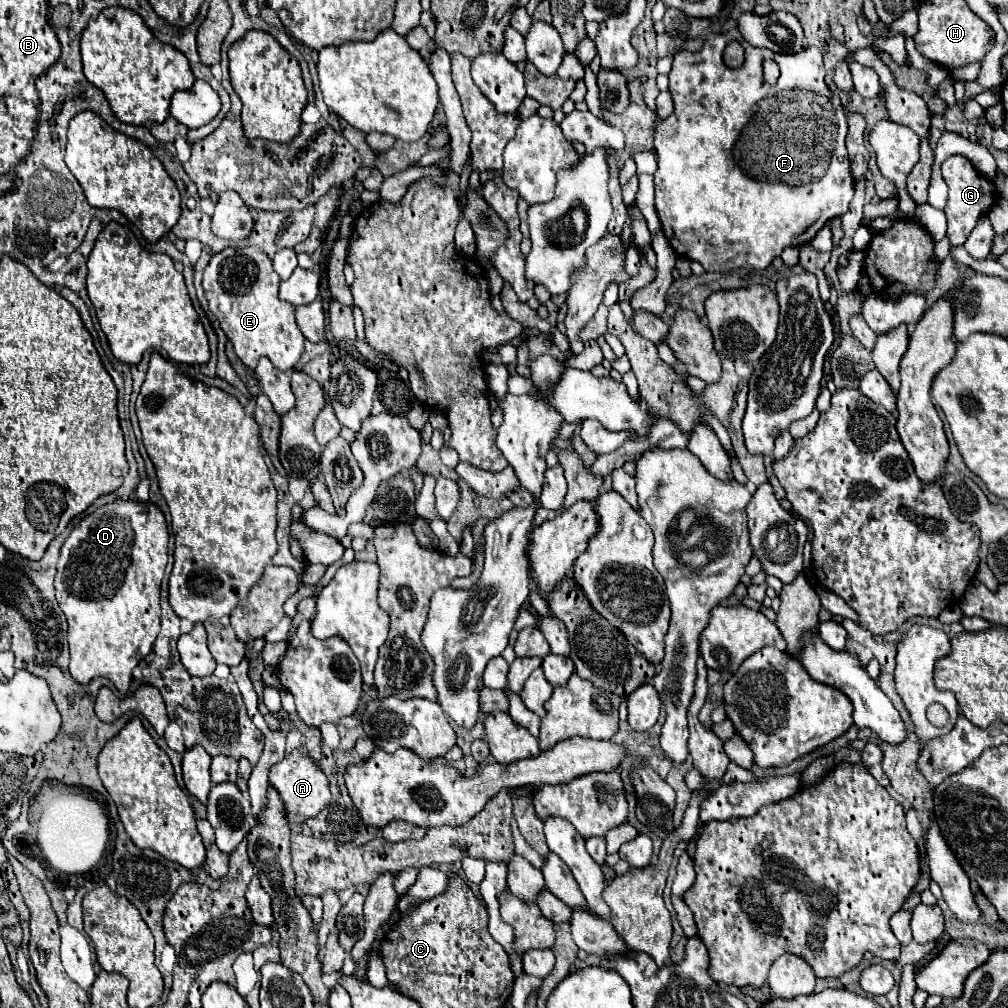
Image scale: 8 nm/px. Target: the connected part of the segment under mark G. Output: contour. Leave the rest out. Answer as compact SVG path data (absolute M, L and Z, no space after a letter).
M950 156L942 164L942 176L950 188L948 204L944 208L944 212L948 216L948 238L950 238L952 246L962 246L966 242L966 238L970 236L972 228L976 226L978 218L982 214L986 214L992 208L992 204L998 200L998 192L996 192L996 186L988 178L984 178L974 168L974 164L964 156Z

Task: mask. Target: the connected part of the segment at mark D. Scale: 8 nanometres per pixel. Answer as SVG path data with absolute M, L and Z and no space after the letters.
M114 500L106 506L100 506L96 512L88 514L78 526L74 526L74 530L70 532L70 536L66 538L62 550L60 550L60 560L58 560L58 572L56 572L56 600L60 604L60 610L64 612L66 620L68 620L68 644L70 644L70 674L82 682L88 684L92 678L102 676L114 682L114 686L120 692L126 692L132 680L132 670L138 666L138 662L150 654L152 644L158 636L160 630L160 584L164 578L164 568L168 562L168 524L166 518L162 514L162 510L152 504L152 502L136 502L136 500Z

